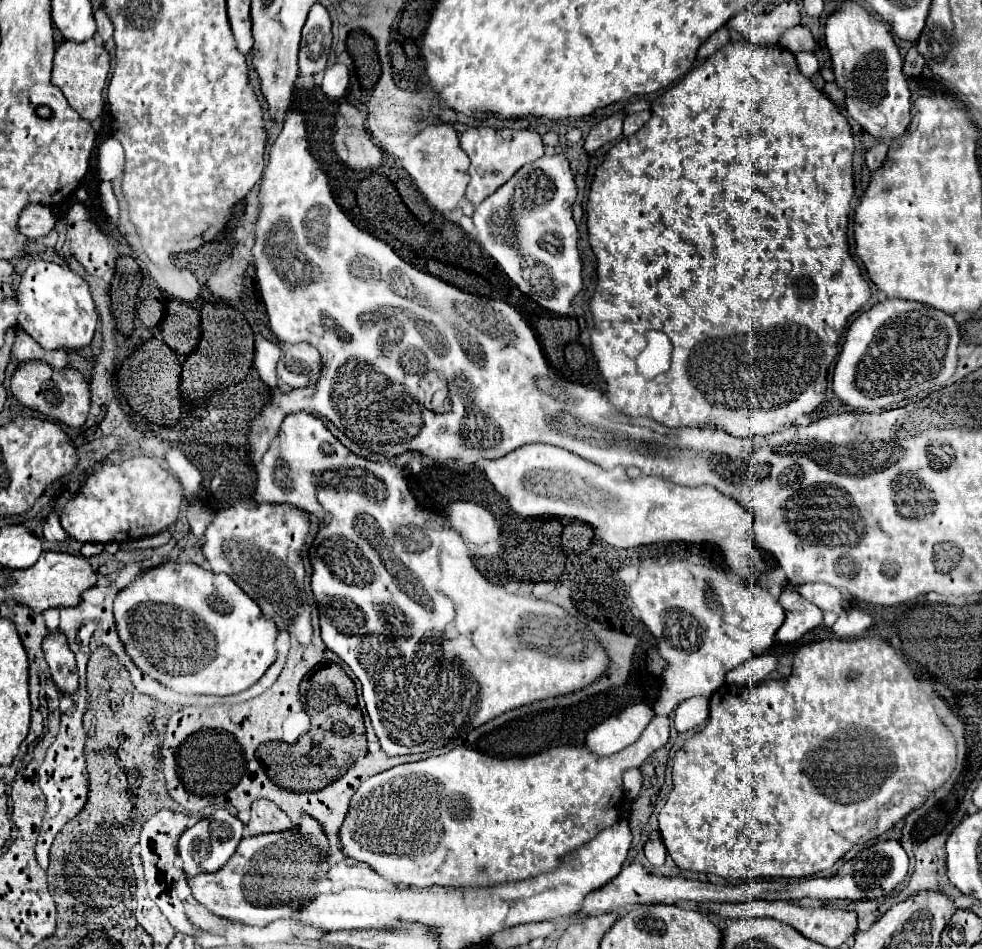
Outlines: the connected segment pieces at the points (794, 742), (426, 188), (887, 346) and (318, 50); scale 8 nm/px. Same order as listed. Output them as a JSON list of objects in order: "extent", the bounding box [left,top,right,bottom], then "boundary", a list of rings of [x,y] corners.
[{"extent":[659,639,957,880],"boundary":[[[825,639],[807,643],[796,650],[791,675],[785,681],[765,681],[757,687],[731,685],[717,689],[709,699],[709,721],[675,753],[673,759],[673,789],[659,811],[659,831],[663,845],[679,869],[719,875],[727,880],[763,878],[804,878],[831,869],[849,849],[859,843],[879,839],[885,831],[905,819],[907,813],[923,805],[935,789],[939,789],[955,769],[957,741],[949,727],[937,717],[929,693],[923,693],[909,665],[883,639]]]},{"extent":[403,123,469,213],"boundary":[[[439,123],[429,125],[425,131],[415,135],[407,145],[407,155],[403,159],[403,169],[415,183],[415,187],[423,193],[425,201],[439,213],[453,211],[465,195],[465,187],[469,183],[469,157],[459,145],[459,135],[451,125]]]},{"extent":[831,299,961,413],"boundary":[[[903,299],[881,301],[873,305],[869,311],[863,311],[847,329],[847,339],[839,353],[841,361],[835,363],[833,371],[833,381],[831,381],[833,393],[845,405],[877,413],[893,407],[895,403],[901,403],[903,399],[939,391],[949,383],[949,379],[955,373],[959,343],[961,343],[959,325],[951,315],[917,301],[903,301]]]},{"extent":[299,3,331,75],"boundary":[[[315,3],[309,9],[301,33],[299,71],[303,75],[317,75],[325,69],[331,47],[331,19],[323,5]]]}]

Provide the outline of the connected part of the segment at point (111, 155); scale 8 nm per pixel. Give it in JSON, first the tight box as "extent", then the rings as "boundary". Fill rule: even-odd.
{"extent":[97,139,125,181],"boundary":[[[105,139],[97,149],[97,173],[101,181],[111,181],[123,173],[125,155],[117,139]]]}

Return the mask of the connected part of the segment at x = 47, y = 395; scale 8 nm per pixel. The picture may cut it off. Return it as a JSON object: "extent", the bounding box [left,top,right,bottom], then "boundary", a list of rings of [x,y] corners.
{"extent":[11,361,91,427],"boundary":[[[41,361],[21,363],[17,367],[17,371],[13,373],[11,391],[19,399],[19,403],[25,405],[27,409],[33,409],[33,411],[41,413],[43,417],[63,423],[67,427],[81,427],[89,413],[91,391],[89,391],[87,381],[83,379],[83,375],[75,369],[55,371],[47,363],[41,363]]]}

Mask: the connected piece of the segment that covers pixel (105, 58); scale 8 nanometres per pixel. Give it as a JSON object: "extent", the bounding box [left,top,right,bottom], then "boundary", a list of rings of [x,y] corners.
{"extent":[51,39,109,121],"boundary":[[[95,39],[87,41],[63,41],[53,59],[53,77],[51,83],[61,89],[67,103],[87,121],[97,119],[103,113],[103,87],[109,75],[109,53],[103,45],[99,45]]]}

